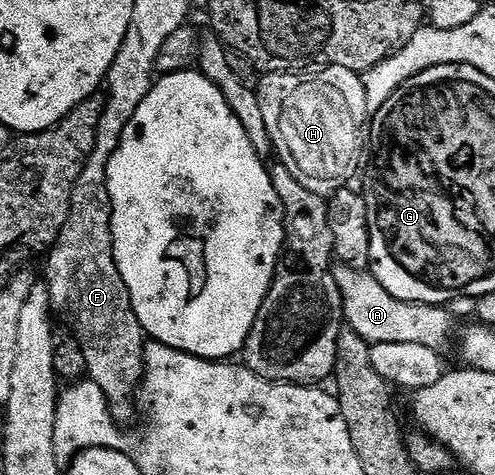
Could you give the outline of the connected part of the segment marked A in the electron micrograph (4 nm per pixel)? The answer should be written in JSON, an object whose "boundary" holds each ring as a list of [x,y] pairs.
{"boundary":[[[363,268],[335,269],[338,290],[344,299],[344,318],[347,327],[353,328],[370,345],[382,342],[418,342],[418,346],[443,349],[452,332],[454,319],[447,309],[435,304],[411,304],[394,298],[390,290],[378,282],[371,271]]]}

